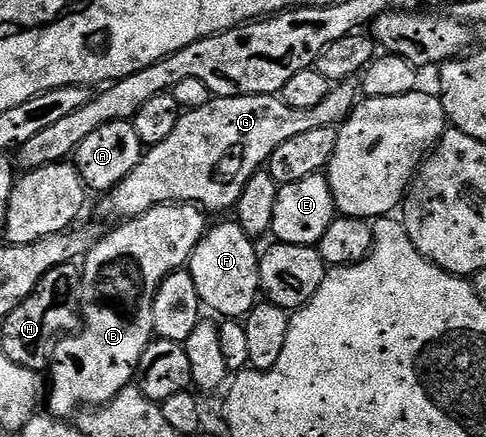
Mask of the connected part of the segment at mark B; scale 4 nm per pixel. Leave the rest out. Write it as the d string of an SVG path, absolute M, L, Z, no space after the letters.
M160 204L147 214L134 220L118 223L114 232L100 237L93 249L84 257L81 268L82 325L76 332L57 341L51 352L53 385L49 388L48 411L58 418L69 418L82 406L100 406L114 400L124 388L134 383L139 358L143 350L153 343L153 299L159 286L172 272L184 269L189 263L195 246L207 231L206 213L195 204Z

